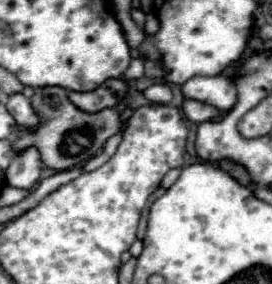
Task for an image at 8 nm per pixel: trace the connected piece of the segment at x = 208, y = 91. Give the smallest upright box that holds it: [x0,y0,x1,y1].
[183,76,237,110]

